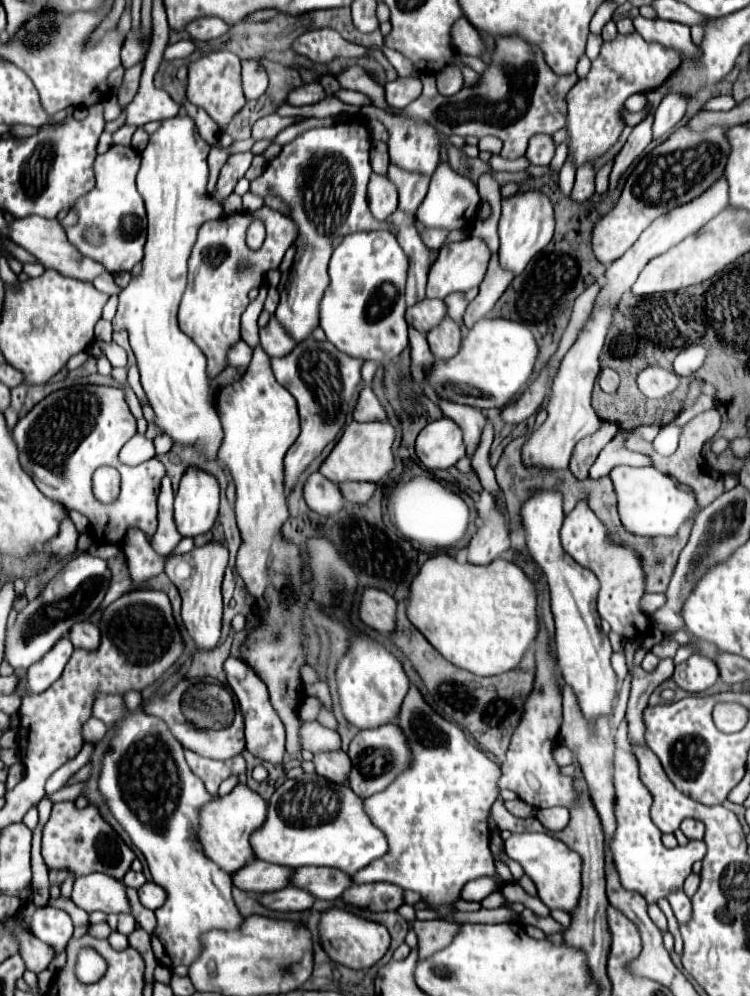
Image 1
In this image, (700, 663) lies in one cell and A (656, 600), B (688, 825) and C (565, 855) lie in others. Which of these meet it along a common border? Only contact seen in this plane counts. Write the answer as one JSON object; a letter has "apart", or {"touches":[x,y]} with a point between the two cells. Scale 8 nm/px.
{"A":"apart","B":"apart","C":"apart"}

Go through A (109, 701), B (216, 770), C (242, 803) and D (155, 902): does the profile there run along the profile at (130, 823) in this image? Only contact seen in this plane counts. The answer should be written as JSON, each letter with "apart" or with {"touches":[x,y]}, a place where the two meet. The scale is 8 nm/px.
{"A":{"touches":[121,718]},"B":{"touches":[195,774]},"C":{"touches":[200,842]},"D":{"touches":[164,890]}}

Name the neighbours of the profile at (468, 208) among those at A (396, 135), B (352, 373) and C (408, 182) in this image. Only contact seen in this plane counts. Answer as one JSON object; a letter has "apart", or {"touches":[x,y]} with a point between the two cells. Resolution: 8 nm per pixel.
{"A":{"touches":[436,167]},"B":"apart","C":{"touches":[424,195]}}

